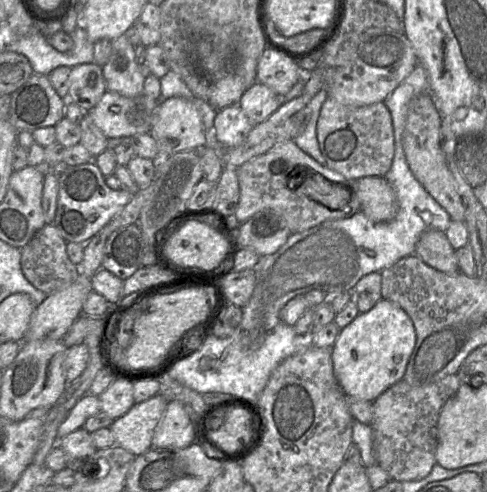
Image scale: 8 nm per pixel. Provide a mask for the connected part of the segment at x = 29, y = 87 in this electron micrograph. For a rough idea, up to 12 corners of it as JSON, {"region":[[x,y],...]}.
{"region":[[33,73],[10,94],[15,130],[55,126],[65,100],[47,75]]}

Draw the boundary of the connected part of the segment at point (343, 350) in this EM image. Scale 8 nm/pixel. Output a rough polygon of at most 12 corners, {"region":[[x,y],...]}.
{"region":[[380,299],[332,347],[347,397],[374,402],[400,381],[414,324]]}

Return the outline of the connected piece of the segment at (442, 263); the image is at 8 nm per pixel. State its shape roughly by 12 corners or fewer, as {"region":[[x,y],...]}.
{"region":[[431,229],[415,255],[446,274],[460,272],[446,232]]}

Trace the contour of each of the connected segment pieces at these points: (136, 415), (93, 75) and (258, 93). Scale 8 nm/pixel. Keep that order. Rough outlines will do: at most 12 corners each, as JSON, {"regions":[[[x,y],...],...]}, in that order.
{"regions":[[[162,394],[135,403],[110,425],[134,456],[152,448],[168,405]],[[102,67],[71,68],[67,99],[90,111],[107,91]],[[256,81],[238,105],[256,125],[279,108],[281,99]]]}

